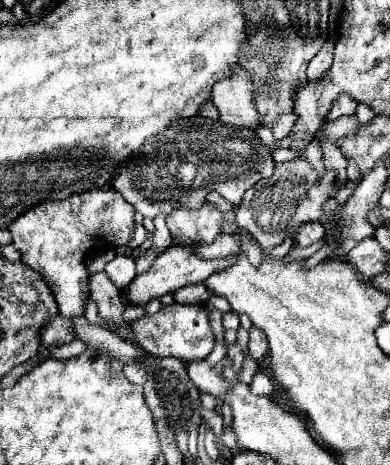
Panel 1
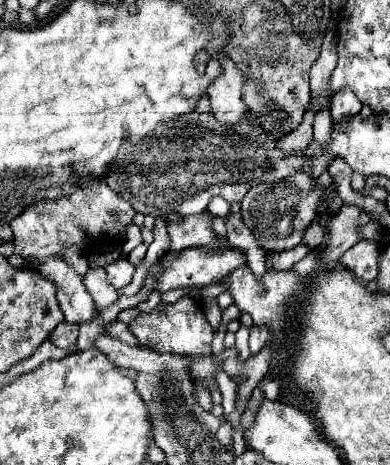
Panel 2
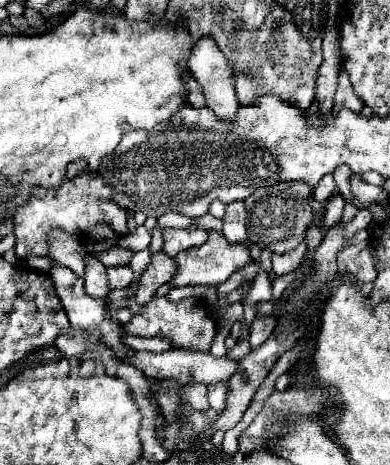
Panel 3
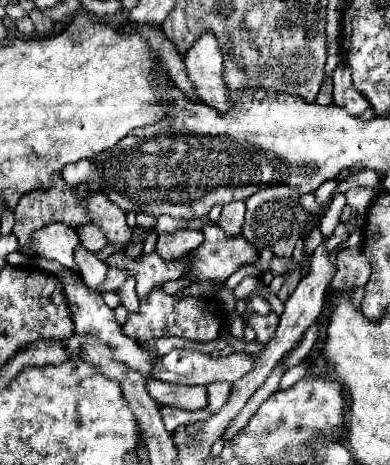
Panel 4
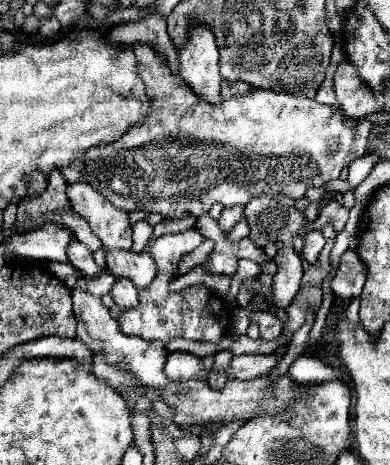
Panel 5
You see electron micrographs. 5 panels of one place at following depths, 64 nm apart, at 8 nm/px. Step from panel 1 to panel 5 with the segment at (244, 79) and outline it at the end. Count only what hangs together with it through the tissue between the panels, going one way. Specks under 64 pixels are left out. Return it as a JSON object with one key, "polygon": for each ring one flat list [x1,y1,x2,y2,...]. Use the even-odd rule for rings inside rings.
{"polygon":[[192,24,188,44,178,50,180,74,184,82,206,102,220,106,220,54,216,40,202,24]]}

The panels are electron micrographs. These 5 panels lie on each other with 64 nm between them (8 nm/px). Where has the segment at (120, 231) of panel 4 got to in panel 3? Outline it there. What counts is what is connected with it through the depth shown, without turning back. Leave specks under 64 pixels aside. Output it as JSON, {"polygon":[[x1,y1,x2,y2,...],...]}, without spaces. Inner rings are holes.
{"polygon":[[104,202,104,204,100,204,100,206,104,208,108,226,110,226,116,234,124,236,124,234,126,234,126,212,124,212,118,204,114,204,114,202]]}

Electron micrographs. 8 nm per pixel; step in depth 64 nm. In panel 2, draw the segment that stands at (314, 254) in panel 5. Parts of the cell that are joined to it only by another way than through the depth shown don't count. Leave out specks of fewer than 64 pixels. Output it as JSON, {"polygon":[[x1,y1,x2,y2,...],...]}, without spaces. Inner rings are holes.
{"polygon":[[318,222,310,224,310,226,304,230,302,242,304,242,304,244,308,244,312,250,320,248,320,246,322,246,322,242,324,242,324,226,322,226,322,224,318,224]]}

